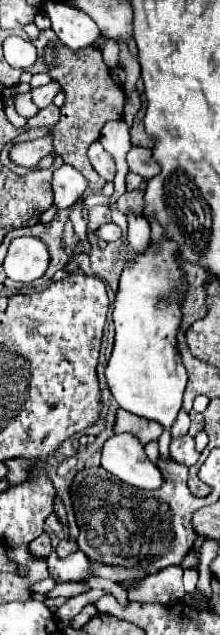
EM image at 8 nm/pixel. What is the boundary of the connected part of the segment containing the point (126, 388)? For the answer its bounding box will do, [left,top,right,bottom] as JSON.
[106,241,188,459]

